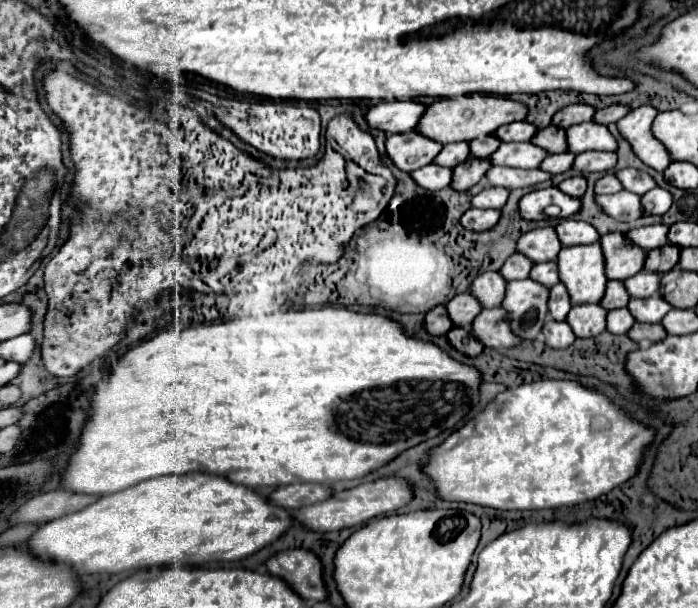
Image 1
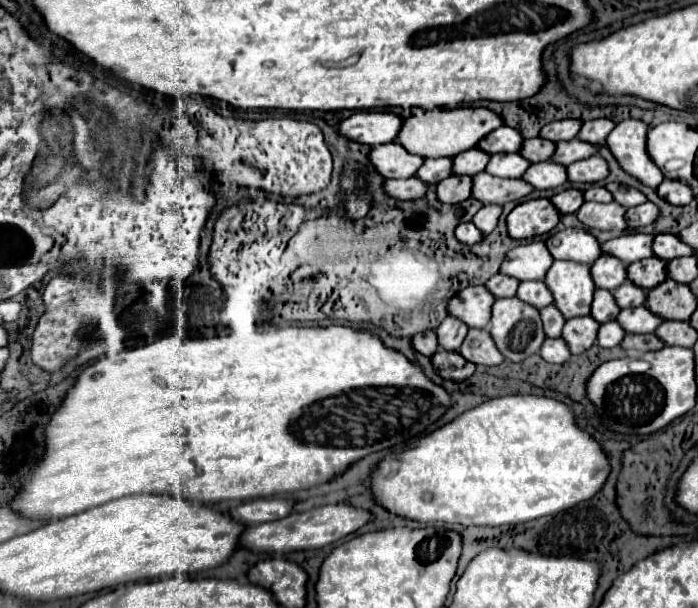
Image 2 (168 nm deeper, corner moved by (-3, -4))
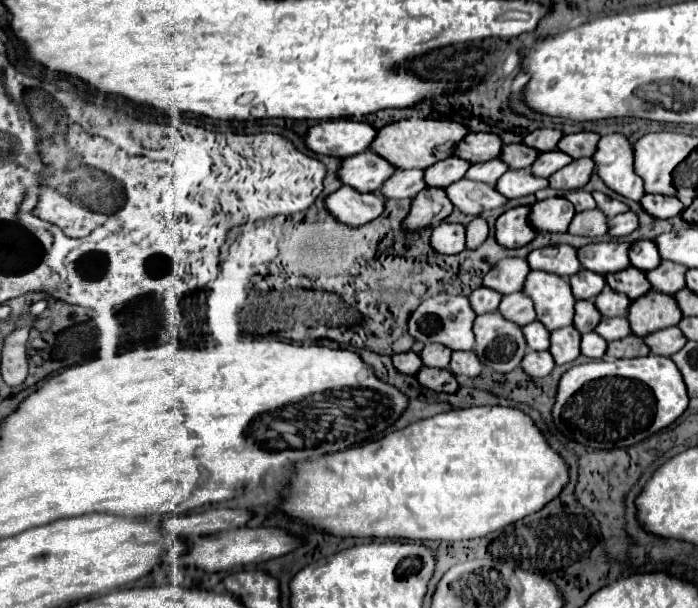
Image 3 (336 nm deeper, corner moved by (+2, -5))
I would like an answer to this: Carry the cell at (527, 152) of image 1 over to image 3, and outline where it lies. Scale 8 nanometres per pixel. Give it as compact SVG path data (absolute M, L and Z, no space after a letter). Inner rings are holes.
M496 158L496 160L488 160L484 164L472 164L470 170L466 172L466 178L494 186L496 180L500 180L500 176L508 170L510 170L508 164L504 164L504 160L500 160L500 158Z

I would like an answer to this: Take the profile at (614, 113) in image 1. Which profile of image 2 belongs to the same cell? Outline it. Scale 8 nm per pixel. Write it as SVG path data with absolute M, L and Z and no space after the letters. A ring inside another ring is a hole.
M593 119L593 121L585 121L581 125L581 131L577 135L577 139L585 141L585 143L593 143L593 145L603 145L607 135L613 131L615 123L609 119Z

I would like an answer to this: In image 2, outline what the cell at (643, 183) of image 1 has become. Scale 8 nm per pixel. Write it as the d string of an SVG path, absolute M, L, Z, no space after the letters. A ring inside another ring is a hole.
M607 183L605 187L611 191L613 201L617 201L619 205L623 205L627 209L637 207L637 205L647 201L647 197L637 189L631 189L631 187L625 187L625 185L619 185L619 183Z

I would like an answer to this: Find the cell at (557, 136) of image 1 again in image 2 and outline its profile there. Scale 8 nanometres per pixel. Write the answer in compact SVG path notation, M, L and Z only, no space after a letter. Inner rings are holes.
M535 137L535 139L523 141L523 147L521 147L519 153L529 163L541 163L541 161L549 161L553 151L555 151L555 143L549 143L545 139L541 139L541 137Z

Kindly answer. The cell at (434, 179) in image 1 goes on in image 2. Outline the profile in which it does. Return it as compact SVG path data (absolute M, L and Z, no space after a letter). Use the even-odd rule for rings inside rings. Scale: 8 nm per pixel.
M409 177L409 179L387 179L383 183L383 191L389 197L397 199L397 201L407 201L407 199L423 197L425 191L427 191L427 185L421 183L415 177Z

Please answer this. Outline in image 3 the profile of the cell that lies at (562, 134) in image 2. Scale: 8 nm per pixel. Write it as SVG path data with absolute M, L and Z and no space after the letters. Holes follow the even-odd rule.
M538 128L538 130L530 132L524 138L524 144L536 148L538 152L548 152L548 150L554 150L558 146L558 142L560 142L562 136L564 134L560 130L554 130L554 128Z

